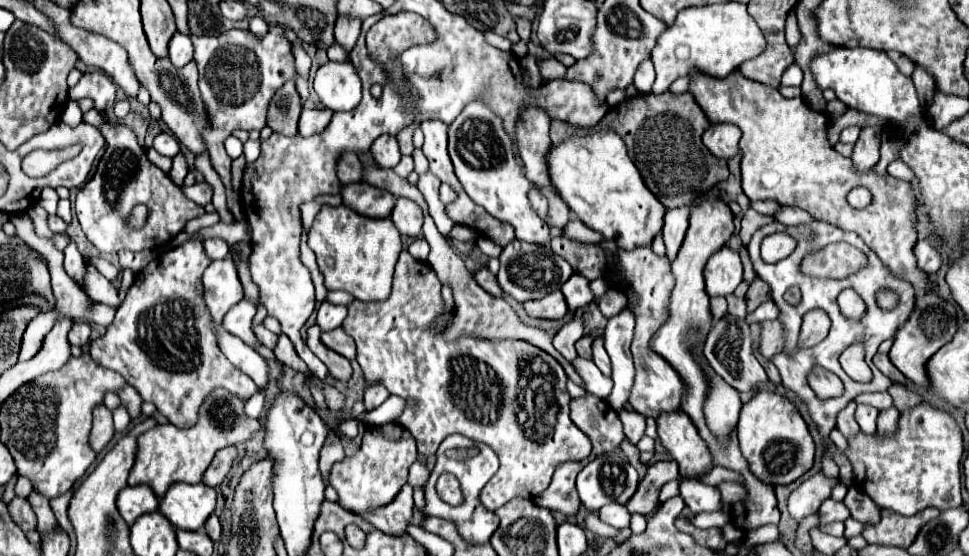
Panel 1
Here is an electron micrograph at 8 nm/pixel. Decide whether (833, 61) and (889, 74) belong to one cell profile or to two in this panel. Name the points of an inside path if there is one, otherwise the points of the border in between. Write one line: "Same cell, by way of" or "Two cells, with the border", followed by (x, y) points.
Same cell, by way of (839, 64)

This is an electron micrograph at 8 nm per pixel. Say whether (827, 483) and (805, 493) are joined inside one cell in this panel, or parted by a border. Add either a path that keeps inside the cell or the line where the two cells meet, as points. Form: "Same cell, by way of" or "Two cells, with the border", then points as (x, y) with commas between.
Same cell, by way of (805, 492)

